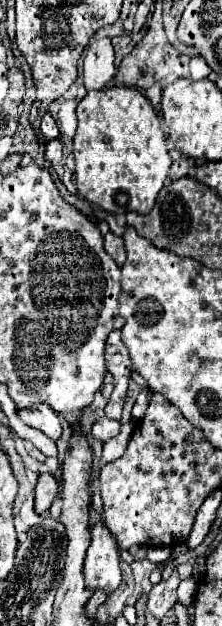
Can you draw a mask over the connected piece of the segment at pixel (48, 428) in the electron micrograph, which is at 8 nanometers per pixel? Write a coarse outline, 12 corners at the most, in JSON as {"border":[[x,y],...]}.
{"border":[[48,405],[20,409],[18,417],[52,441],[62,435],[58,415]]}

